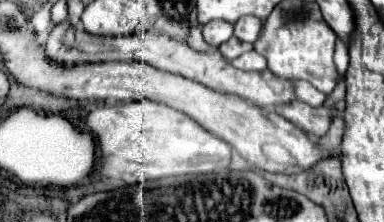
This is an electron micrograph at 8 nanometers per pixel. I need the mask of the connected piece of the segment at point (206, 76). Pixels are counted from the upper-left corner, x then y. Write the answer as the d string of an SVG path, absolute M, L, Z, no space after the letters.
M69 22L55 24L47 34L45 50L51 58L57 62L109 62L109 60L139 60L149 66L155 66L165 72L183 74L189 80L195 80L211 90L237 94L241 98L247 98L249 102L255 102L257 106L275 106L275 104L287 104L295 100L295 90L289 80L283 80L275 76L271 70L263 72L243 72L233 68L227 58L223 58L219 52L195 52L187 42L171 38L161 32L151 30L135 30L129 36L93 36L81 30L79 26L71 26Z

